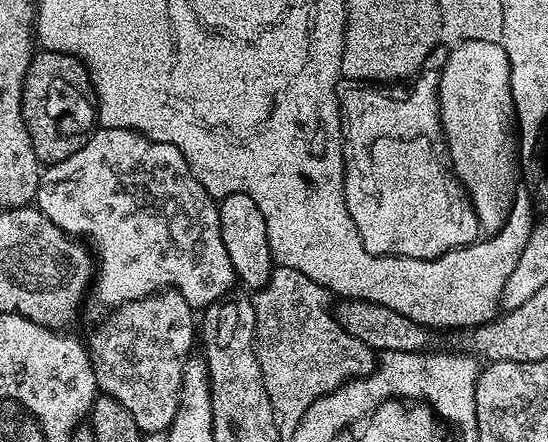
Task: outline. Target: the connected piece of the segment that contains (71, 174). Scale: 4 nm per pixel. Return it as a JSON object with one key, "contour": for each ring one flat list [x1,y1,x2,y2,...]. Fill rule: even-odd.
{"contour":[[100,127,92,132,92,135,66,161,45,166,40,173,40,184,36,190,34,206,46,216,58,229,62,229,66,234,73,237,83,237,85,240,92,239,91,246,94,248,95,258,98,260,98,270,94,275,94,295,100,303,105,303,108,309,115,309,122,303,129,303,135,299,144,299,147,295,155,295,161,289,171,289,182,293,186,301,194,309,203,309,215,303,217,299,223,299,229,294,232,283,237,282,234,265,230,263,230,256,226,251,226,246,222,241,222,233,219,232,219,209,211,195,202,189,202,185,190,173,182,153,173,143,153,143,145,135,139,135,137,131,122,129,121,127]]}

